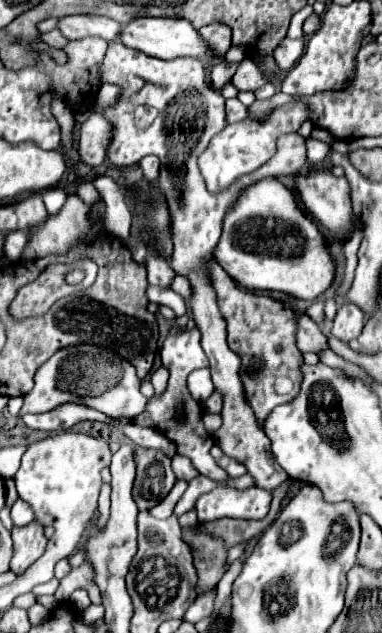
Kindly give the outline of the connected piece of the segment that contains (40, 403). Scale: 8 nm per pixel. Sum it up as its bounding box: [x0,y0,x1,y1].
[20,348,148,420]

